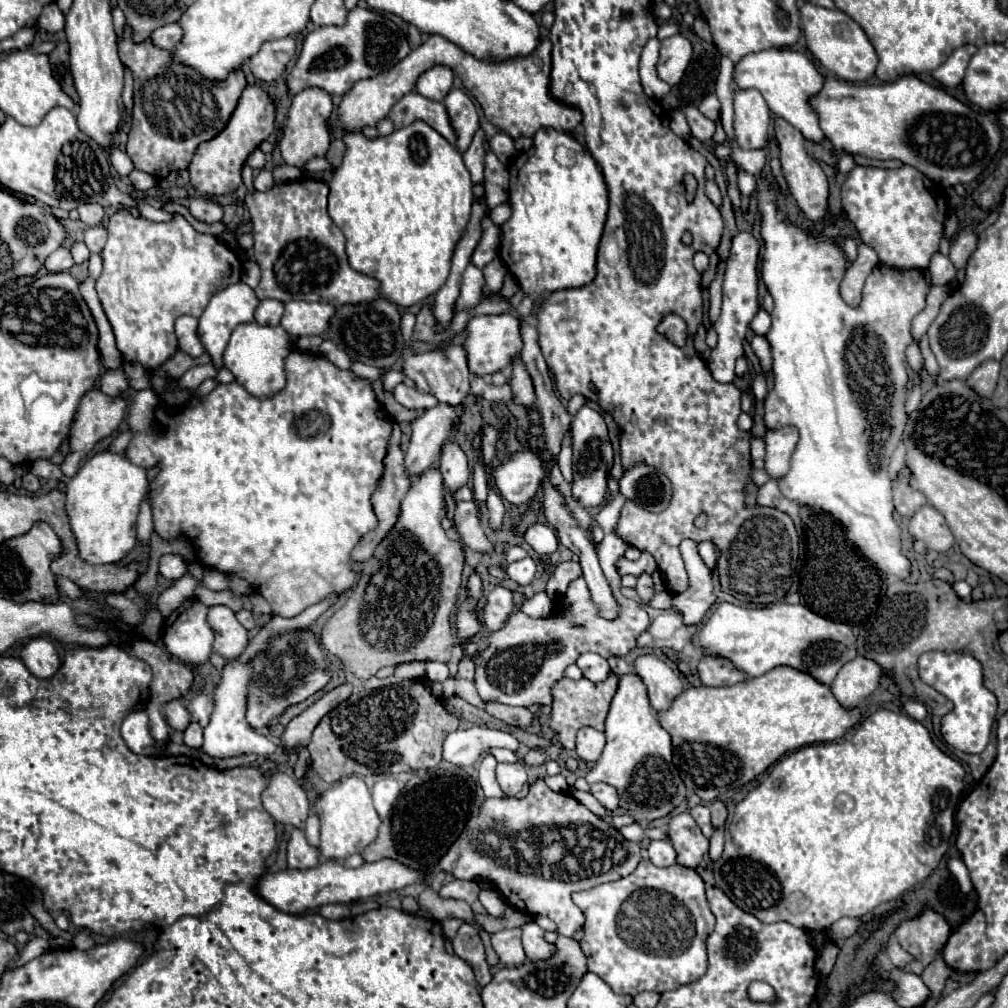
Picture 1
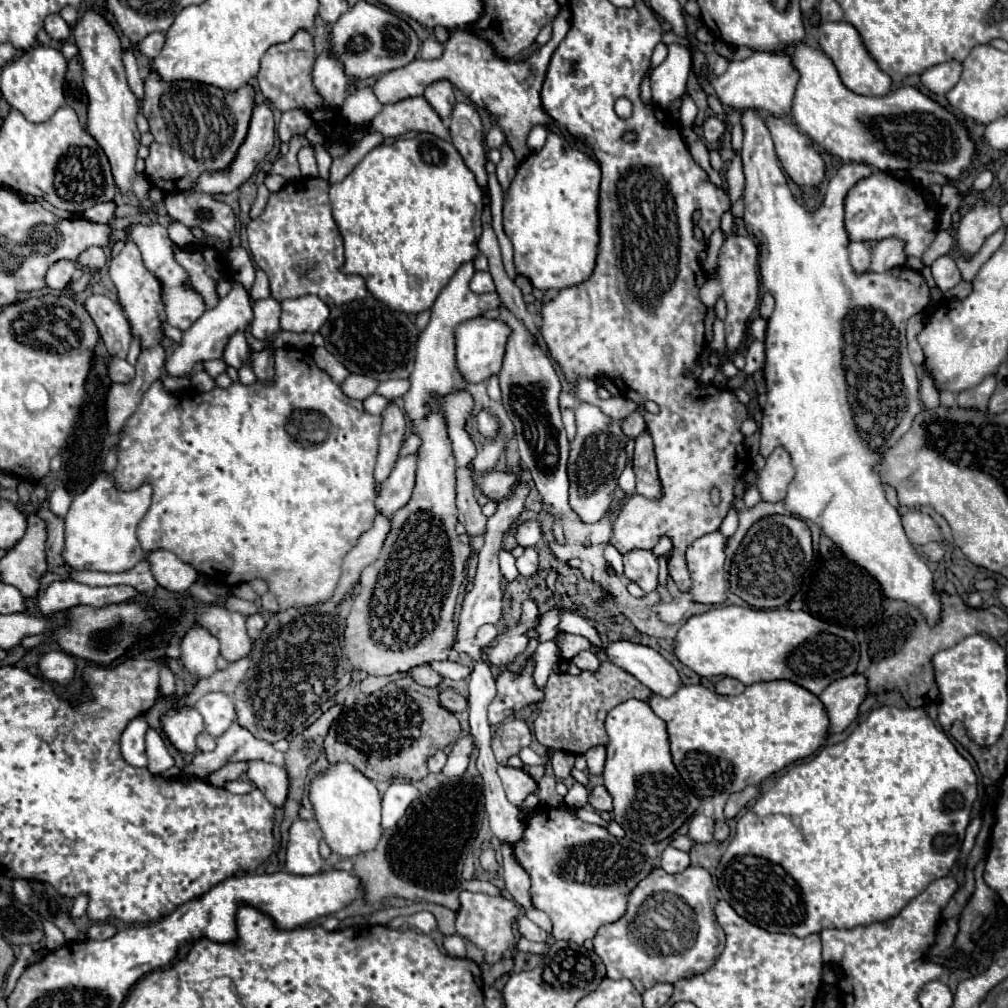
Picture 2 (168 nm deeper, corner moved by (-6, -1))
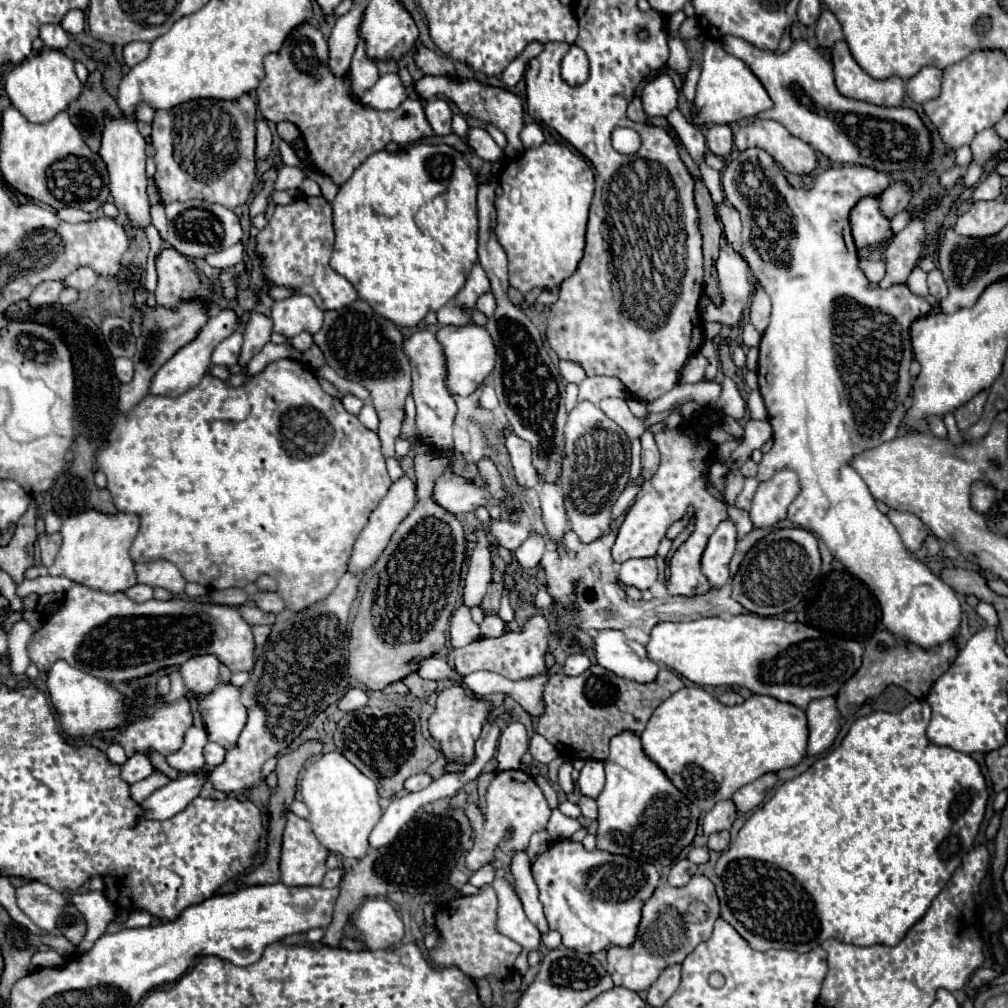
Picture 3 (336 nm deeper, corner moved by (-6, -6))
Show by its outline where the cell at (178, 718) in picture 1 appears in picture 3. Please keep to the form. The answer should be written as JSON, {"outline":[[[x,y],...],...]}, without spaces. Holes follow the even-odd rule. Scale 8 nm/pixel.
{"outline":[[[193,724],[183,738],[183,746],[167,756],[169,766],[177,768],[179,772],[191,774],[197,770],[203,770],[205,760],[203,760],[203,746],[207,742],[207,732],[201,724]]]}

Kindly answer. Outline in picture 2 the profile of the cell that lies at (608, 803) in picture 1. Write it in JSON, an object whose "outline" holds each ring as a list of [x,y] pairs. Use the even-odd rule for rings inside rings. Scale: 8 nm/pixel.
{"outline":[[[595,785],[593,791],[589,793],[589,805],[595,811],[611,811],[613,799],[611,799],[611,795],[607,793],[607,789],[603,785]]]}

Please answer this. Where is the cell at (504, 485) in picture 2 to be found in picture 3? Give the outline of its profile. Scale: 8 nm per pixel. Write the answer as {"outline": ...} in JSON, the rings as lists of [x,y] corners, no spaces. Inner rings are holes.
{"outline":[[[445,472],[437,478],[433,496],[437,498],[437,504],[453,514],[475,512],[479,506],[487,506],[489,502],[489,492],[479,480],[467,480],[455,472]]]}

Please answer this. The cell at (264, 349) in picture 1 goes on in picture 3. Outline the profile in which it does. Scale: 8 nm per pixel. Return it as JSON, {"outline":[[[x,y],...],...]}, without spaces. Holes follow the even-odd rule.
{"outline":[[[237,330],[233,332],[229,338],[225,338],[213,352],[211,362],[217,366],[235,366],[239,362],[239,354],[241,354],[241,344],[243,344],[243,334]]]}

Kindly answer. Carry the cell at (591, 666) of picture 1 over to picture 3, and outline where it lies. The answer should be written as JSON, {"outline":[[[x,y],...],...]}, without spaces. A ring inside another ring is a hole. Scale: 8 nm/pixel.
{"outline":[[[569,654],[569,658],[563,664],[563,672],[567,676],[579,676],[591,666],[591,660],[585,654]]]}

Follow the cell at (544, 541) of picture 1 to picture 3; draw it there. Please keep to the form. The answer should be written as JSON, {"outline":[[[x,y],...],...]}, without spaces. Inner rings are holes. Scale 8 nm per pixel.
{"outline":[[[481,506],[479,510],[475,512],[477,518],[481,520],[481,524],[497,538],[497,544],[515,552],[531,534],[531,528],[529,526],[523,526],[523,524],[515,524],[515,522],[501,522],[501,520],[491,520],[489,514],[487,514],[487,508]]]}

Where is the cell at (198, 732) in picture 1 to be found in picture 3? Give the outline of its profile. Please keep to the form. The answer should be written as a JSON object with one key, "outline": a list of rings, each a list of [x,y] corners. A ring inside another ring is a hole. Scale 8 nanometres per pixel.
{"outline":[[[207,742],[205,748],[203,748],[203,754],[205,754],[205,762],[207,762],[207,768],[215,768],[223,762],[225,758],[225,748],[215,744],[215,742]]]}

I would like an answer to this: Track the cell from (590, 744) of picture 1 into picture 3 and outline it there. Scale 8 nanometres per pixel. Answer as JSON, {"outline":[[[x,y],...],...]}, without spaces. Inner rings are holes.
{"outline":[[[587,760],[585,766],[583,766],[583,770],[581,770],[581,776],[577,780],[579,790],[585,796],[597,798],[601,794],[601,790],[603,790],[603,784],[605,784],[603,762],[599,762],[599,760]]]}

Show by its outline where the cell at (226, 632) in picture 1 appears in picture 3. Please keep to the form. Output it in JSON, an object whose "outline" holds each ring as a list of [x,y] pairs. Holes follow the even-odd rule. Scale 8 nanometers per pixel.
{"outline":[[[73,584],[61,608],[45,618],[41,630],[29,642],[29,658],[39,670],[49,670],[55,660],[65,660],[105,682],[123,682],[147,676],[167,666],[181,666],[197,654],[215,654],[231,672],[253,668],[251,626],[233,606],[191,600],[133,602],[123,592],[107,594],[83,584]]]}

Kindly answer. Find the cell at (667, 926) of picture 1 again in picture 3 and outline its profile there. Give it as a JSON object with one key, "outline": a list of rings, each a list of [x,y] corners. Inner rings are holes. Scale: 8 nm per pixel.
{"outline":[[[693,876],[689,884],[681,888],[673,886],[657,886],[653,896],[643,904],[641,922],[637,930],[637,938],[631,946],[611,946],[607,950],[607,972],[613,978],[615,986],[629,988],[633,992],[649,990],[649,986],[659,978],[659,974],[673,966],[681,964],[697,944],[705,942],[713,932],[713,922],[719,918],[719,900],[715,894],[715,886],[705,876]],[[693,904],[701,904],[705,916],[693,916]]]}

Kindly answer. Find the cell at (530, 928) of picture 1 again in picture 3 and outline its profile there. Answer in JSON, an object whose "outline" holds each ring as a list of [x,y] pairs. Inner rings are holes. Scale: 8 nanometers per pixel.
{"outline":[[[495,878],[491,884],[499,896],[499,920],[497,920],[497,930],[511,938],[513,942],[521,944],[523,952],[517,958],[517,970],[525,972],[527,970],[527,954],[531,950],[537,950],[541,944],[541,934],[535,924],[529,922],[529,918],[523,912],[523,906],[519,898],[513,894],[513,886],[503,880]]]}

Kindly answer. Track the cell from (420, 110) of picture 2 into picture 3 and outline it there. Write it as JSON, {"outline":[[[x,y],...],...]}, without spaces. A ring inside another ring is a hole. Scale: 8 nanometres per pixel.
{"outline":[[[311,24],[297,26],[285,40],[283,48],[265,56],[265,78],[257,88],[257,104],[271,122],[289,120],[299,126],[309,150],[309,162],[331,176],[337,184],[345,184],[351,174],[385,144],[409,144],[419,138],[433,136],[433,128],[425,118],[419,100],[405,100],[399,108],[379,112],[363,108],[349,92],[347,78],[335,78],[327,68],[327,40]]]}

